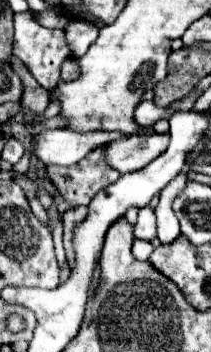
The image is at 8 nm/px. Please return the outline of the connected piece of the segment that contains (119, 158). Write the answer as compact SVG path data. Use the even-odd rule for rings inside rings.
M150 134L150 136L130 136L120 138L106 146L106 160L120 174L140 170L158 158L168 146L168 134Z

